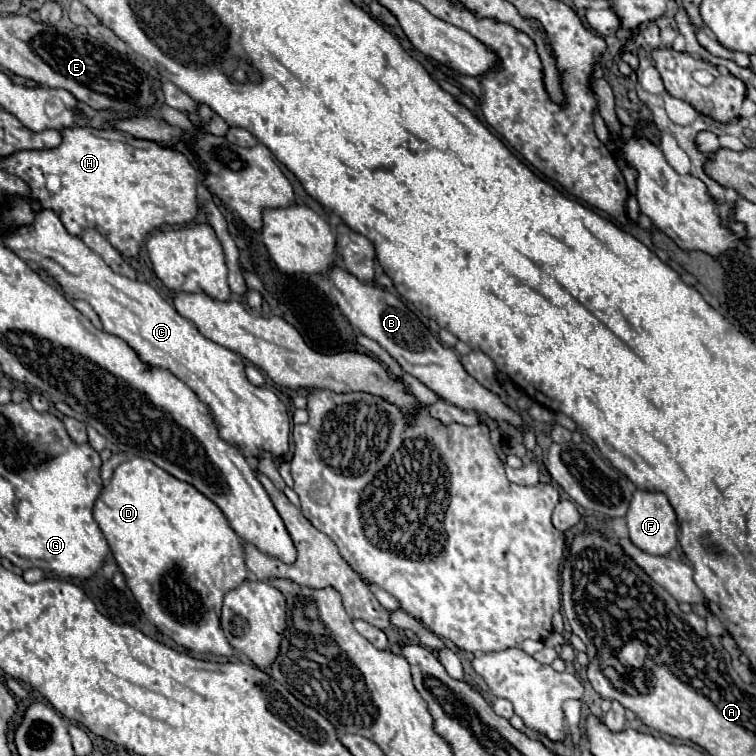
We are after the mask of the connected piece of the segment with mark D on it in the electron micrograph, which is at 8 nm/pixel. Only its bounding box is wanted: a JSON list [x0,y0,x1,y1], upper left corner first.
[92,457,246,657]

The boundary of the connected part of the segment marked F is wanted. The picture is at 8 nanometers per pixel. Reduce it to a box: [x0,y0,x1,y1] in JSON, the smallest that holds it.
[626,491,678,555]

